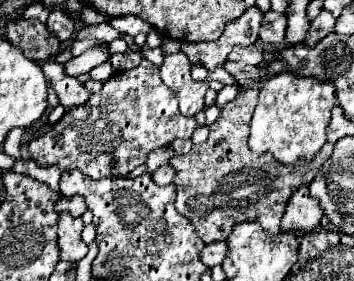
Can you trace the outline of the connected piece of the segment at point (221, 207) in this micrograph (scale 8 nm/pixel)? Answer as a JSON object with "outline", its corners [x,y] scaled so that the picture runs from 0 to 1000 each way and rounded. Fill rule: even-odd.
{"outline":[[[681,317],[669,345],[624,388],[624,423],[596,452],[590,495],[568,516],[545,516],[528,552],[494,552],[477,573],[494,601],[494,744],[551,801],[579,865],[636,858],[658,801],[681,786],[726,786],[754,829],[782,836],[794,822],[788,794],[799,751],[828,680],[856,651],[879,651],[941,544],[941,516],[918,509],[873,580],[816,594],[782,580],[771,552],[726,552],[703,537],[703,431],[726,374],[726,338],[732,317]]]}

